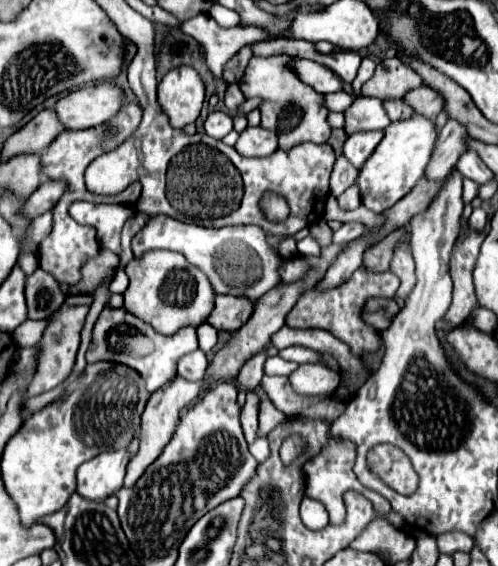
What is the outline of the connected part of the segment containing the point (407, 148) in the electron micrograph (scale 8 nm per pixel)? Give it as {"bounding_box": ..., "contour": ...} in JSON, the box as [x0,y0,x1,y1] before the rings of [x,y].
{"bounding_box":[357,114,435,212],"contour":[[[419,114],[411,116],[409,120],[389,124],[377,150],[369,156],[369,162],[365,162],[365,166],[361,166],[359,170],[357,186],[361,190],[361,204],[373,212],[385,212],[389,210],[389,206],[393,206],[397,200],[409,194],[417,180],[423,178],[425,166],[433,152],[435,138],[435,122]]]}

